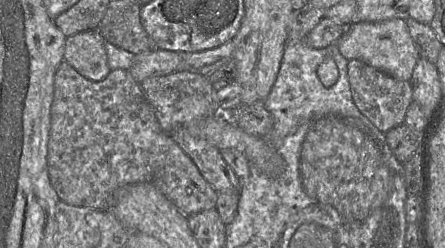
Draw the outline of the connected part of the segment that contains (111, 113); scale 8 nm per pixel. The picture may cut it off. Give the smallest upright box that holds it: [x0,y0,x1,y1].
[47,60,218,216]

